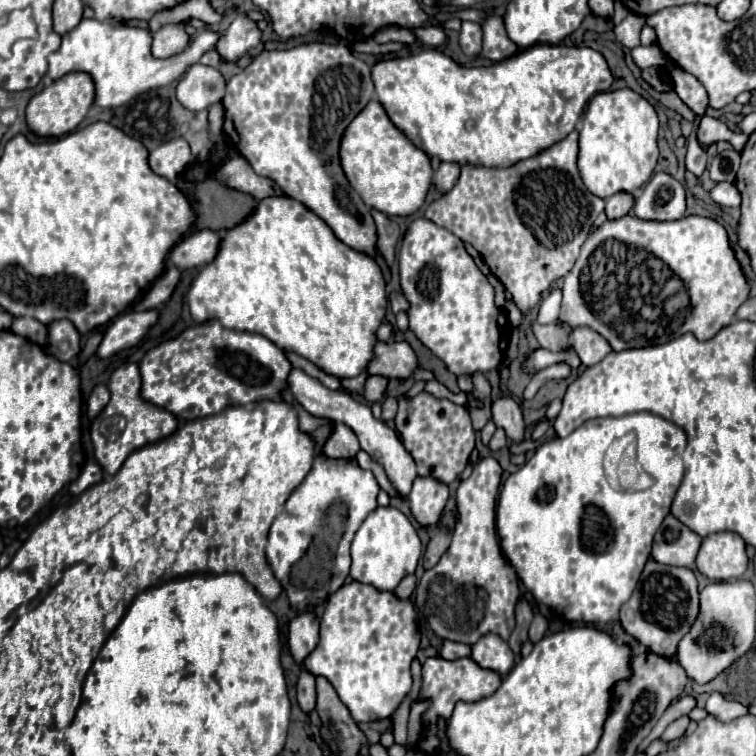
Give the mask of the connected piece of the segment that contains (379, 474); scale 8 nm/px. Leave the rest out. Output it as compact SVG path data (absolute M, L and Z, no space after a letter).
M358 451L358 453L356 453L356 463L358 463L362 469L370 469L370 471L376 475L376 479L378 479L380 487L382 487L390 497L398 495L398 493L392 489L392 485L390 485L388 477L386 477L386 473L384 473L384 469L382 469L376 461L372 461L372 459L370 459L370 455L368 455L366 451Z

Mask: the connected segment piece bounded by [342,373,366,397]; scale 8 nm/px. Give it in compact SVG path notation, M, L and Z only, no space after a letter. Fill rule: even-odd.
M366 373L354 377L354 379L342 379L342 385L352 393L352 395L362 395L362 389L364 389L364 381L366 381Z

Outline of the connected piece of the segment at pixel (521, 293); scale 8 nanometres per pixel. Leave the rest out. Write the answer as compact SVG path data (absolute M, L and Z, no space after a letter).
M572 131L566 139L554 143L542 153L506 169L466 165L462 167L460 179L454 189L432 201L424 215L426 219L452 231L456 237L480 251L486 265L504 283L518 309L522 313L528 313L540 303L542 293L548 291L558 277L564 277L572 269L574 261L578 259L582 241L594 225L594 219L604 211L604 201L584 187L576 161L578 131Z

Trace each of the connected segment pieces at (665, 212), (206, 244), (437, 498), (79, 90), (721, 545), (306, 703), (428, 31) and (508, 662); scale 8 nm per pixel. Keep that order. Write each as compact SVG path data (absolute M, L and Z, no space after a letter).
M656 173L646 183L644 191L634 203L634 213L640 219L674 221L682 219L686 211L684 187L668 173Z
M202 229L184 237L172 251L170 261L180 269L192 269L200 265L208 265L214 261L220 249L220 237L216 231Z
M416 477L412 493L408 495L410 513L418 525L432 529L448 501L448 487L430 477Z
M68 73L62 79L56 79L50 87L34 95L26 107L28 129L38 137L60 137L74 131L80 121L86 117L94 101L94 83L86 73Z
M712 533L702 539L696 569L710 581L738 579L744 575L746 567L746 543L738 533Z
M302 669L300 677L298 677L298 705L304 713L310 713L316 707L316 683L314 683L314 675L306 669Z
M434 25L416 27L416 29L412 29L412 33L416 35L416 39L418 39L420 43L430 45L430 47L438 47L438 45L442 45L442 43L444 43L444 39L446 39L444 31L442 31L442 29L438 29L438 27L434 27Z
M488 633L472 647L472 659L484 667L500 673L506 677L514 665L514 653L510 651L508 643L502 641L498 635Z

